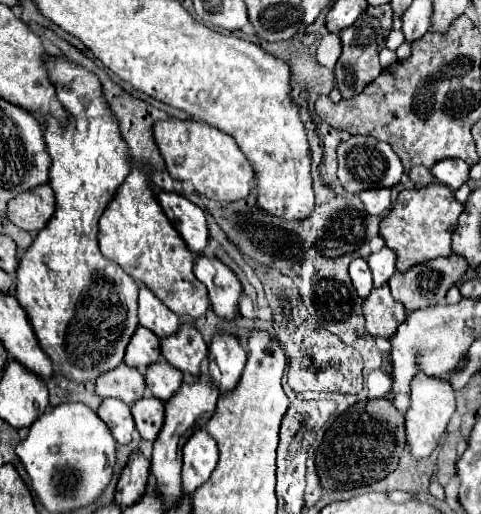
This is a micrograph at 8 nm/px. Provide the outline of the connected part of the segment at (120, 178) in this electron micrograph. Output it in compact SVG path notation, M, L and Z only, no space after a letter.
M50 56L50 58L46 60L46 64L48 64L50 80L52 80L54 86L56 86L58 100L60 100L60 102L64 104L64 108L70 112L72 122L70 122L68 126L58 126L56 120L52 120L52 118L46 122L44 138L46 138L46 150L48 150L48 154L50 154L50 158L52 158L52 166L50 166L50 186L52 186L54 196L56 196L56 212L54 212L54 216L50 218L50 222L46 224L46 228L38 232L38 236L34 238L34 242L30 244L30 248L24 252L24 256L22 256L22 260L20 260L20 266L18 266L18 284L16 284L16 298L18 298L20 306L24 308L24 312L28 314L28 320L30 320L34 332L36 332L36 338L38 338L38 342L40 342L40 348L48 354L48 358L52 360L52 364L56 364L68 380L76 380L76 382L90 380L90 382L94 382L98 376L102 376L102 374L106 374L106 372L110 372L110 370L114 370L116 366L122 364L122 360L124 360L124 350L126 350L126 346L128 346L128 342L130 342L130 338L132 338L132 334L136 332L136 326L138 326L138 312L136 312L136 310L138 310L138 284L136 284L134 278L128 276L116 262L110 262L110 260L106 260L106 258L100 254L100 250L98 250L98 240L96 240L96 234L98 234L98 218L102 216L106 204L112 200L116 188L118 188L118 186L124 182L124 178L128 176L128 172L130 172L130 166L128 166L130 160L128 160L128 158L130 158L130 156L128 156L128 146L126 146L126 142L124 142L122 136L120 136L118 124L116 124L114 118L112 118L112 110L110 110L110 106L106 104L106 100L104 100L104 96L102 96L100 80L98 80L92 72L84 70L82 66L72 64L70 60L66 60L66 58L62 58L62 56L60 56L60 58Z

